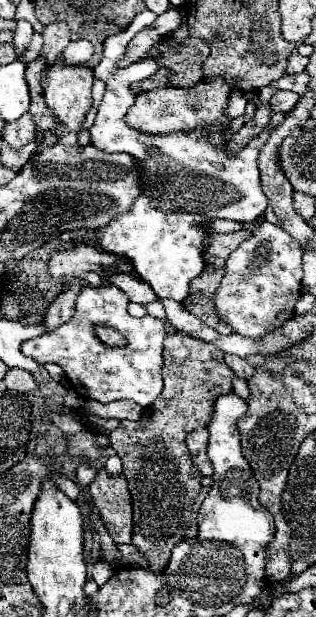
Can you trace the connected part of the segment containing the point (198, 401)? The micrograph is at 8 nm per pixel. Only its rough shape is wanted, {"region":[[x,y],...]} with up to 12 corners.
{"region":[[164,340],[164,388],[110,446],[150,570],[194,532],[200,474],[184,438],[232,394],[224,352]]}

